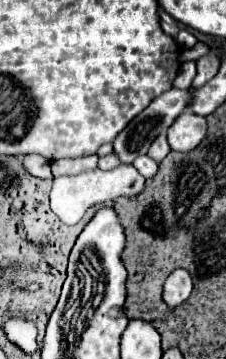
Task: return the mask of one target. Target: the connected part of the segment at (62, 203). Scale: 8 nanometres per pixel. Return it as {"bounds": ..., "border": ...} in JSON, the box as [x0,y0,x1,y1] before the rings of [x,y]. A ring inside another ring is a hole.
{"bounds":[51,164,145,224],"border":[[[119,164],[113,170],[95,168],[89,172],[75,174],[75,176],[61,176],[53,180],[51,210],[61,218],[61,222],[77,224],[89,206],[99,206],[99,204],[105,204],[107,200],[113,202],[121,196],[135,196],[137,192],[141,192],[143,184],[145,184],[145,178],[137,172],[133,164]]]}

